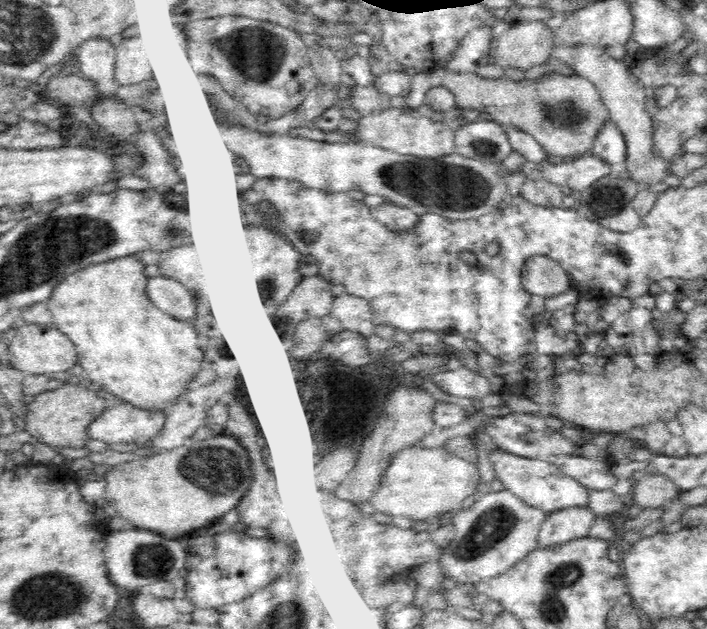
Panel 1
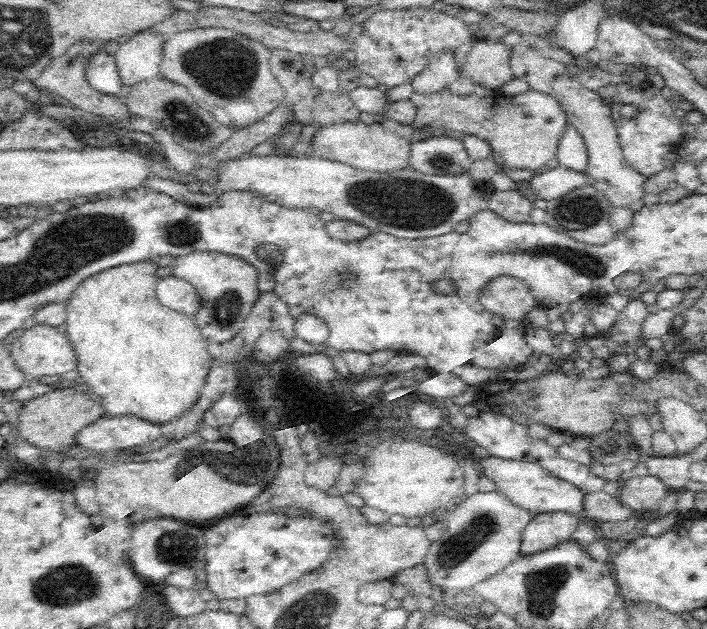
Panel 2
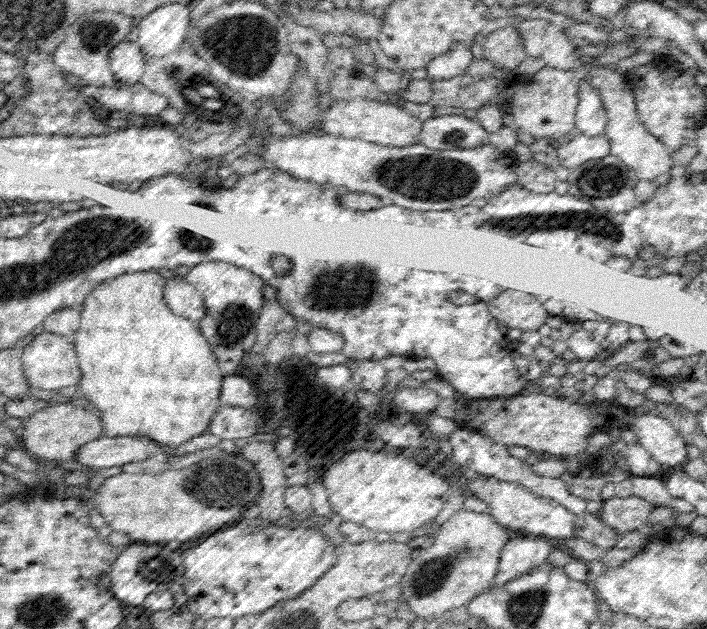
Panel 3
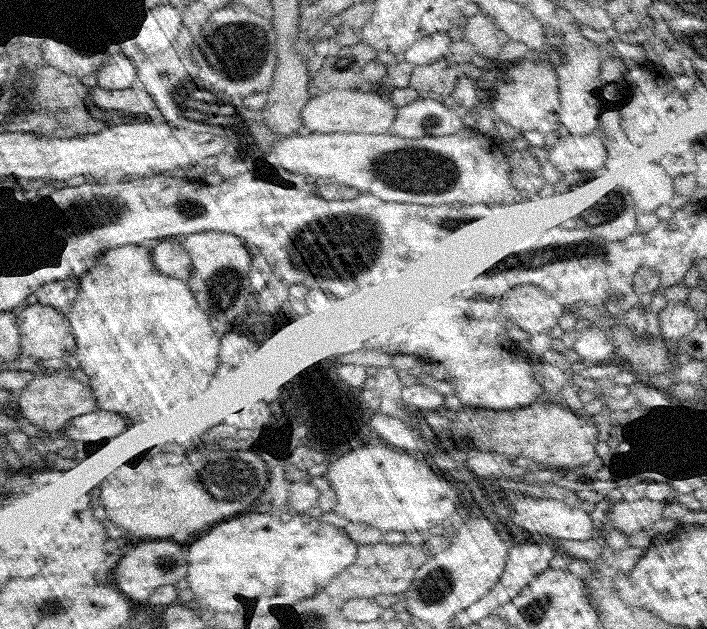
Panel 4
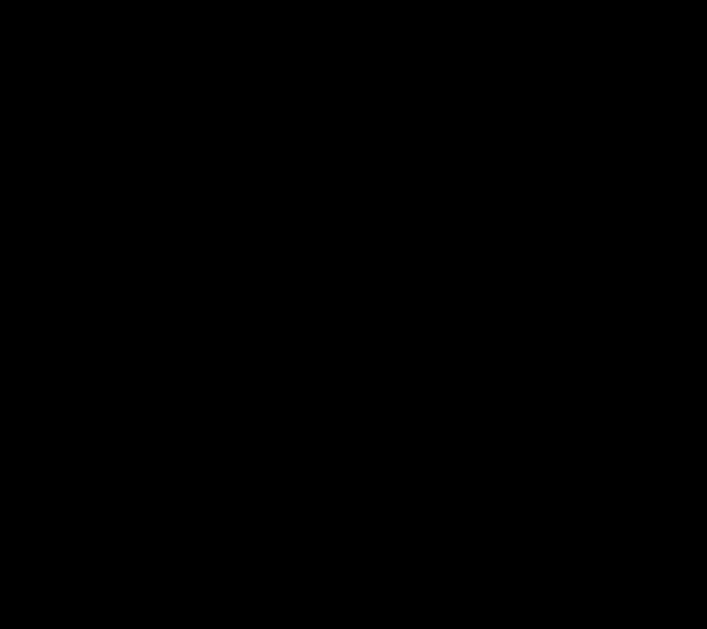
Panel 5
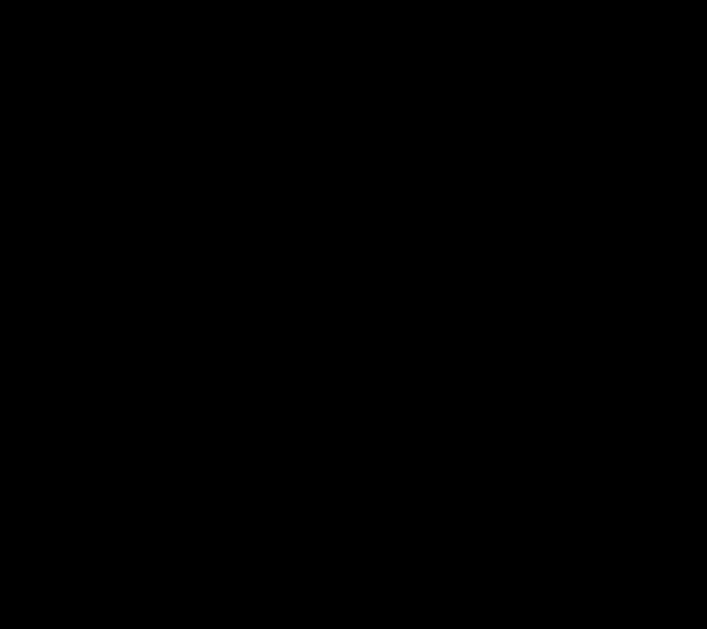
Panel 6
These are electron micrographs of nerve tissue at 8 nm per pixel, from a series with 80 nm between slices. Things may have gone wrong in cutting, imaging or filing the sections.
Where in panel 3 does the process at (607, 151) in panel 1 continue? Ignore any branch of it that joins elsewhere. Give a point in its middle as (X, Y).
(592, 122)

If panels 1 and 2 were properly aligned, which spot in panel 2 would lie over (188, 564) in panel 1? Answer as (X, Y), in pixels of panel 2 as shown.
(212, 553)

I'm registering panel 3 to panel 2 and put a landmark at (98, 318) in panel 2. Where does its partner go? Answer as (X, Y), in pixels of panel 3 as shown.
(109, 326)

